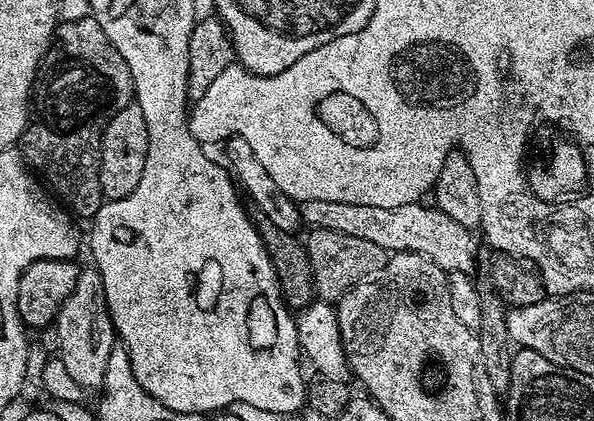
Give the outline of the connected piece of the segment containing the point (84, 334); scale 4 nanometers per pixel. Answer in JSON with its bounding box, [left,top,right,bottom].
[55,267,115,390]

